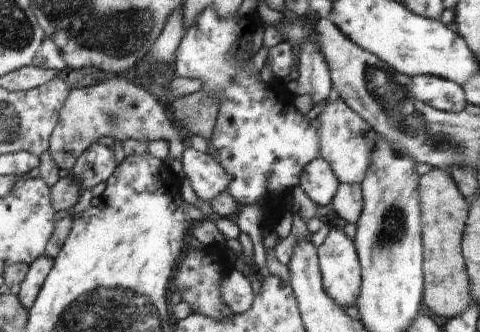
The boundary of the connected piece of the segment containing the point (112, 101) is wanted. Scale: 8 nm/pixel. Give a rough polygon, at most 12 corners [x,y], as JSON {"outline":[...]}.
{"outline":[[115,75],[77,88],[48,151],[71,171],[102,137],[167,141],[185,133],[151,93]]}

